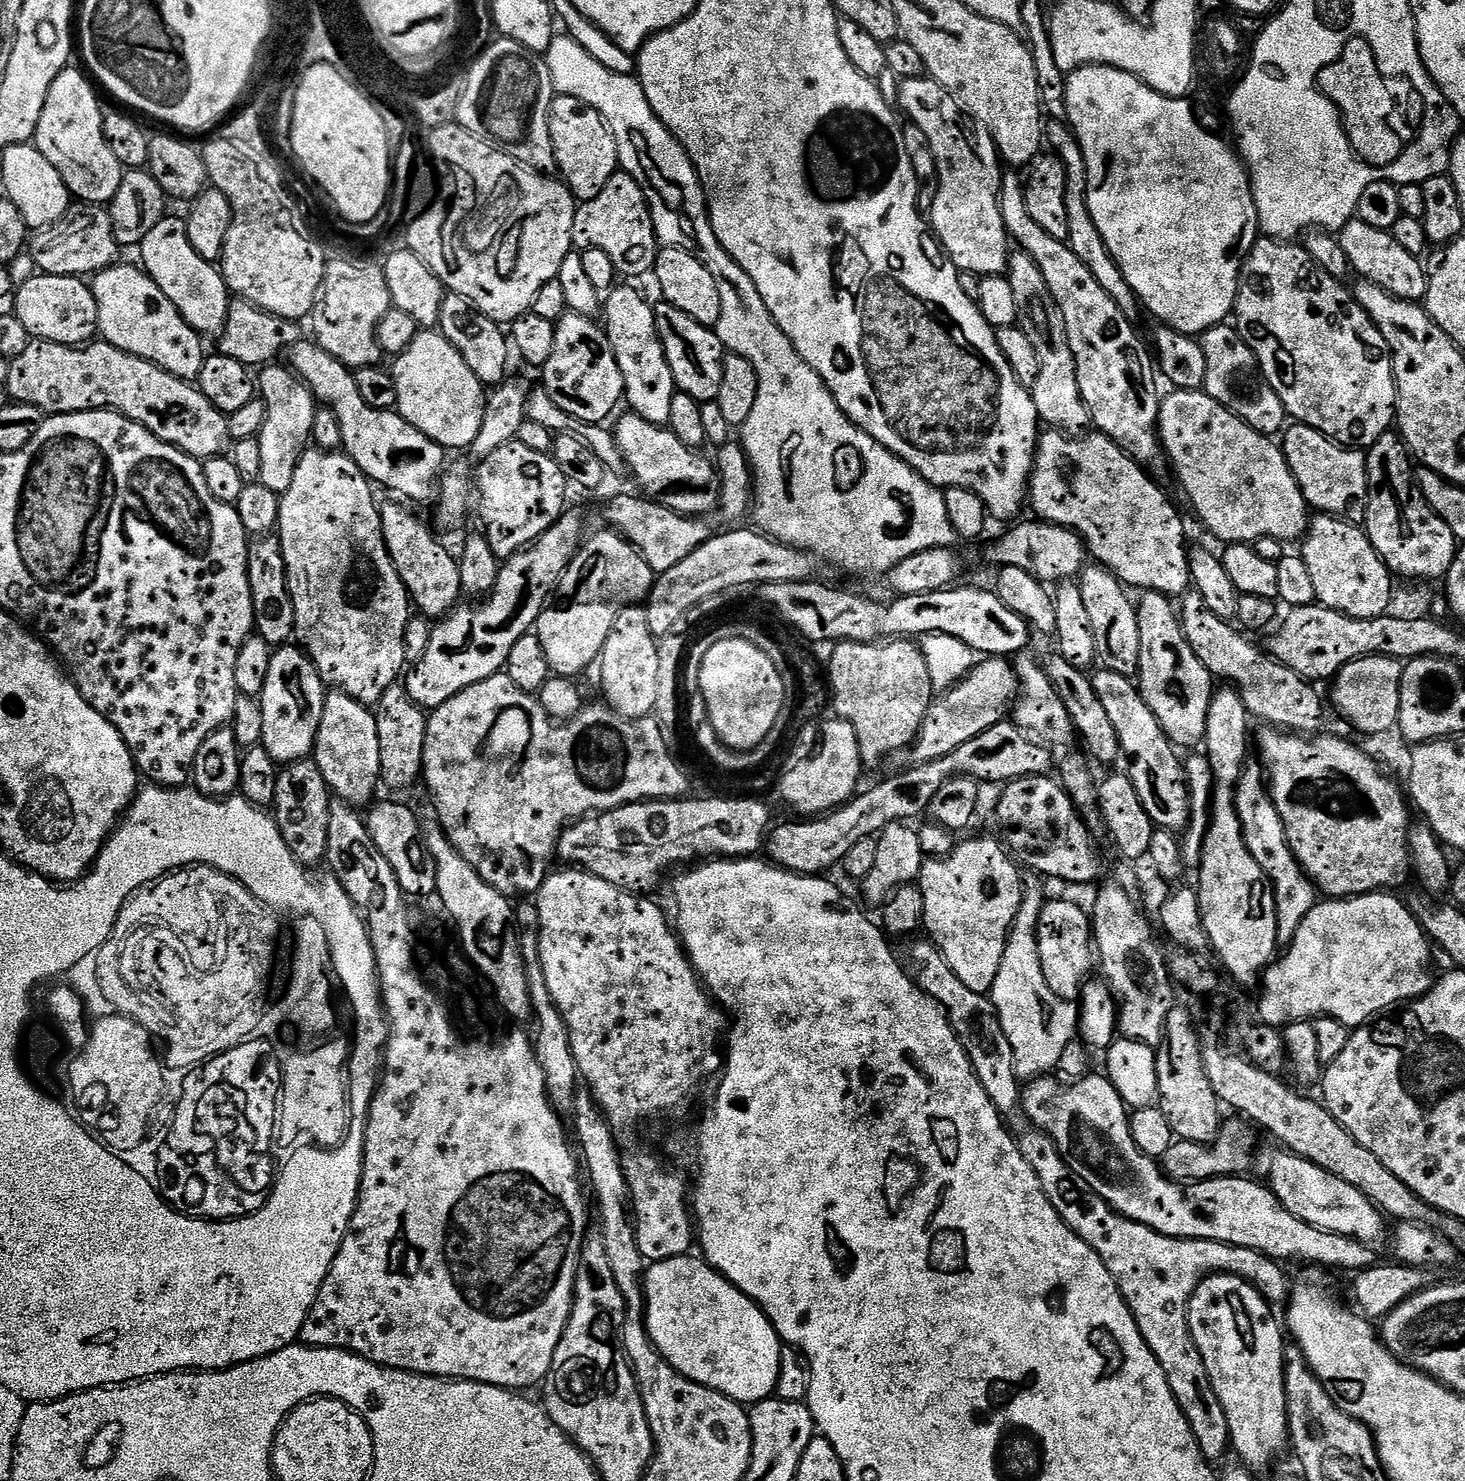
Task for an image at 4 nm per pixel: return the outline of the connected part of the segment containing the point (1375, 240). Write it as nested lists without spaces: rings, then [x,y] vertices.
[[[1359,218],[1349,220],[1345,228],[1339,229],[1338,239],[1342,250],[1346,250],[1349,269],[1361,280],[1376,283],[1382,290],[1398,299],[1423,301],[1428,289],[1428,273],[1425,265],[1417,256],[1402,250],[1398,242],[1394,242],[1391,231],[1383,232],[1374,226],[1366,226]]]

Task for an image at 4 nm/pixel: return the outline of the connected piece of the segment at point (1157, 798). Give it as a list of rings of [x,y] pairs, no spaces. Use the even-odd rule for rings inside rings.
[[[1093,671],[1090,679],[1110,722],[1114,722],[1114,730],[1118,730],[1121,753],[1129,756],[1126,775],[1134,782],[1134,790],[1138,790],[1138,798],[1142,806],[1146,806],[1146,814],[1150,814],[1157,829],[1187,828],[1190,819],[1188,785],[1181,757],[1176,757],[1177,749],[1162,730],[1158,718],[1154,718],[1150,706],[1146,706],[1139,687],[1122,674],[1099,671]]]

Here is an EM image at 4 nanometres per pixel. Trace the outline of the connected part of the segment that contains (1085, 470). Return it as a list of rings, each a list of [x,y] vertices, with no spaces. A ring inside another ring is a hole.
[[[1044,430],[1039,433],[1036,442],[1036,459],[1032,461],[1032,479],[1030,481],[1030,508],[1037,512],[1041,521],[1049,524],[1056,524],[1060,528],[1070,528],[1081,540],[1084,541],[1087,551],[1090,553],[1097,565],[1103,566],[1108,571],[1113,572],[1129,589],[1140,588],[1144,592],[1161,592],[1162,595],[1169,598],[1183,597],[1184,593],[1189,591],[1190,577],[1188,575],[1188,554],[1189,549],[1184,548],[1184,520],[1176,513],[1174,505],[1168,501],[1168,496],[1147,476],[1145,469],[1137,461],[1133,460],[1127,452],[1124,452],[1109,436],[1103,432],[1095,430],[1081,435],[1079,438],[1073,438],[1059,430]]]

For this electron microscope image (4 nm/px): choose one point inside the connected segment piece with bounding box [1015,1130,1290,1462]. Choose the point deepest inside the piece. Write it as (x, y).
(1156, 1275)

